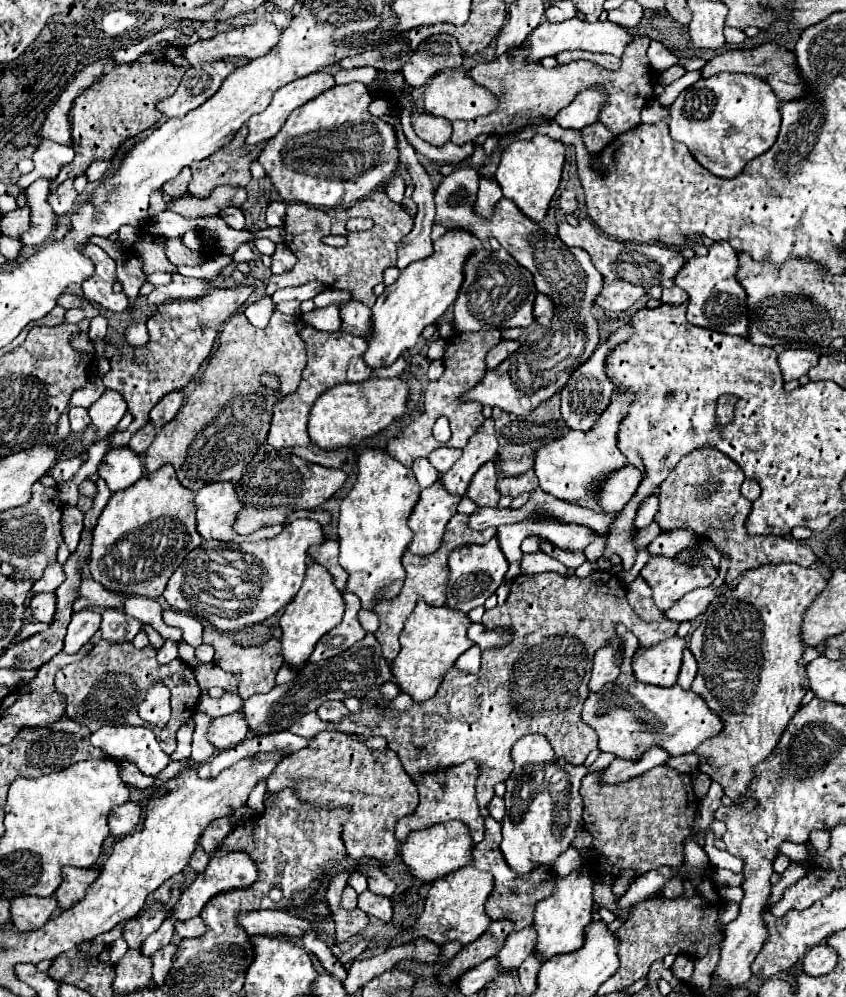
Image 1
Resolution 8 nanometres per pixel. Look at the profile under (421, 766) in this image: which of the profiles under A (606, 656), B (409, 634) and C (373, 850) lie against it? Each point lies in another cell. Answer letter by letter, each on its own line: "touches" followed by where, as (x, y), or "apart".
A: touches (592, 662)
B: touches (432, 696)
C: touches (402, 764)

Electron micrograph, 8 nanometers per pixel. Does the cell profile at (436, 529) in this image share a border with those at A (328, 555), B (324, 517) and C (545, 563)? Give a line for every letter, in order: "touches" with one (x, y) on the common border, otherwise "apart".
A: apart
B: apart
C: apart

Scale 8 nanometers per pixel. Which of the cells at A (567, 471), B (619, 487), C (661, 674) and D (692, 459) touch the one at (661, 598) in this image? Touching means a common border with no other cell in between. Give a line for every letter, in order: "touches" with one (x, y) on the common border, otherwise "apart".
A: apart
B: apart
C: apart
D: touches (681, 561)

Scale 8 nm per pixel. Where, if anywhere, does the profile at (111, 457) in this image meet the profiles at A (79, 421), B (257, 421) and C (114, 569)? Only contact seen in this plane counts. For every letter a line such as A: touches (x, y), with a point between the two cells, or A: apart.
A: apart
B: touches (142, 464)
C: touches (131, 485)

